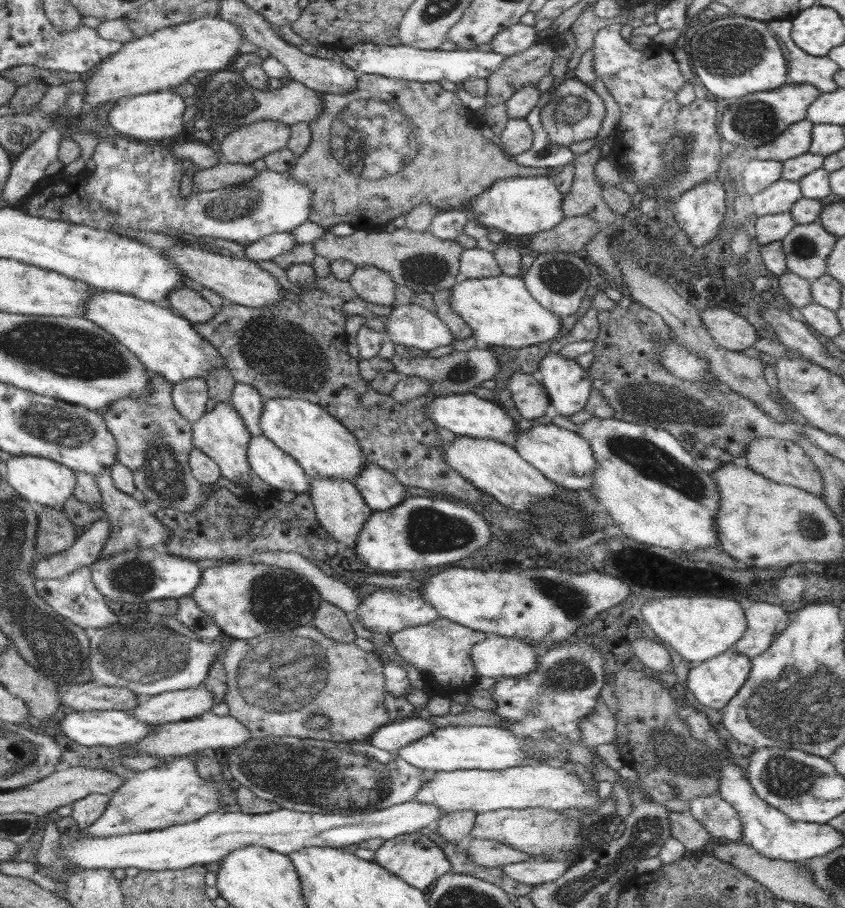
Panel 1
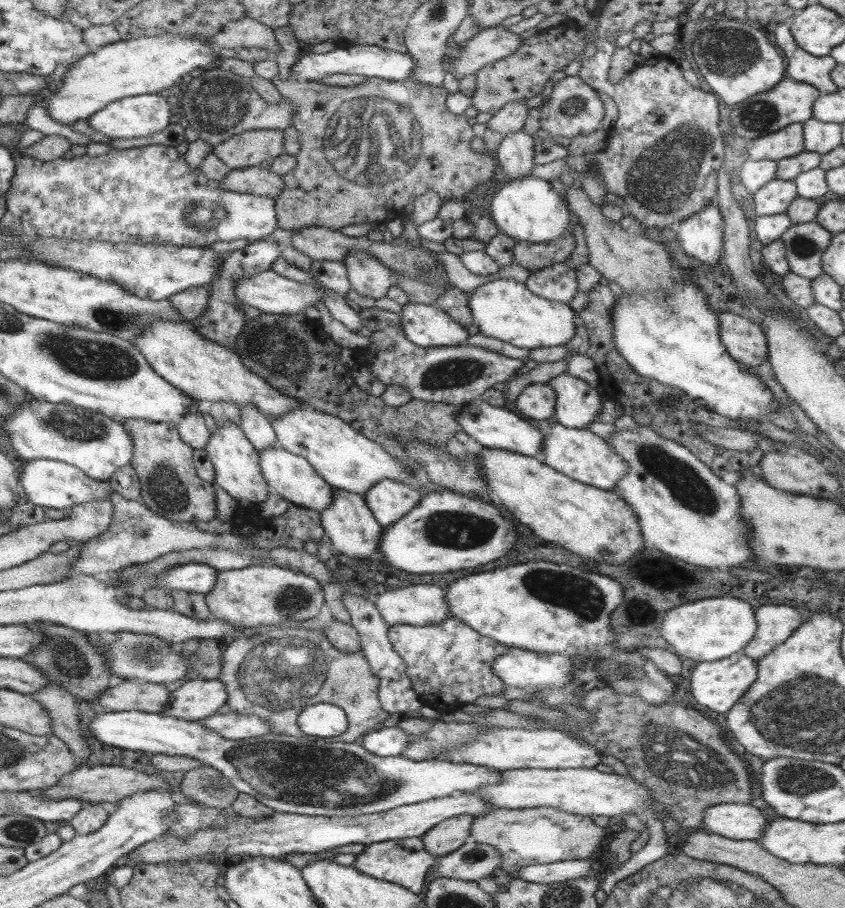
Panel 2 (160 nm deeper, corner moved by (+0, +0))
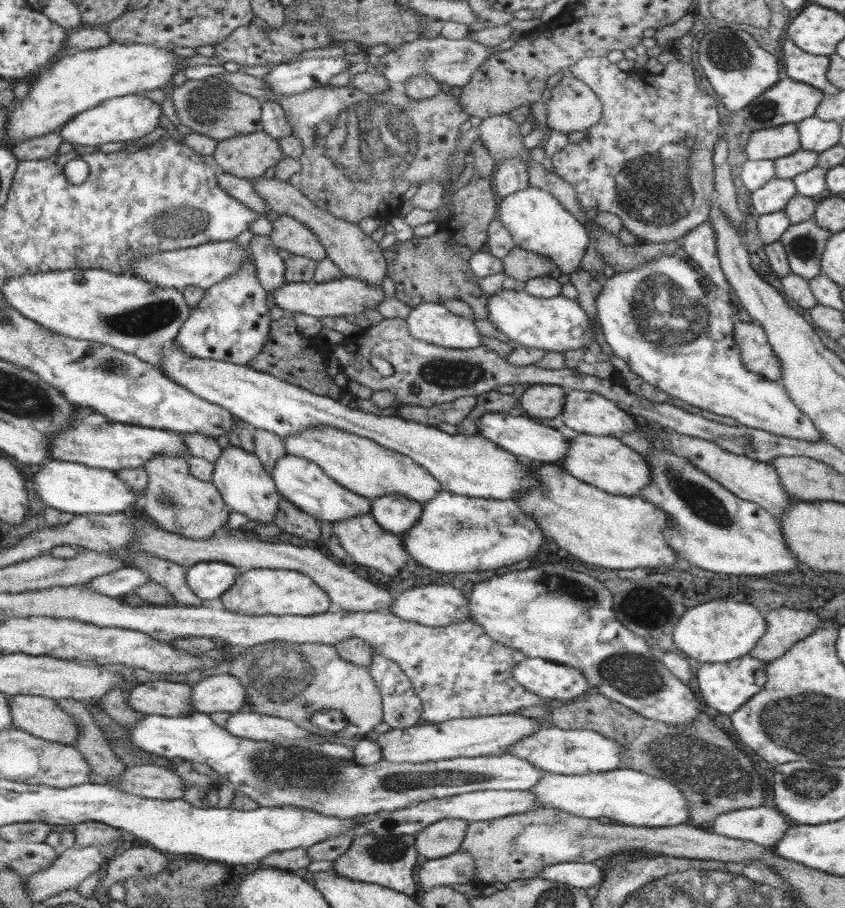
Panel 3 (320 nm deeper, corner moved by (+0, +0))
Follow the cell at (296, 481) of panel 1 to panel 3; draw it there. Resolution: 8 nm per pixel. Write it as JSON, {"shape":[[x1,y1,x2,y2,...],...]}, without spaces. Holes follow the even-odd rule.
{"shape":[[286,454,284,458,276,462,274,470,270,474,284,499,321,521,340,522,353,516,370,513,370,501,345,489,344,486,331,479,320,466,307,459]]}

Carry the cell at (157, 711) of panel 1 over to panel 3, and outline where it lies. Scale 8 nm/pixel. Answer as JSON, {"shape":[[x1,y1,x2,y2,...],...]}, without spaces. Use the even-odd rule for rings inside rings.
{"shape":[[216,674,200,680,190,695,193,712,208,716,212,712,238,713,244,703,244,688,230,674]]}

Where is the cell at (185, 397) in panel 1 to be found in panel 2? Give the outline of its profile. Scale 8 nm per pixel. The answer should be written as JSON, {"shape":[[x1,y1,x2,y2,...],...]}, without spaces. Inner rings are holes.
{"shape":[[189,396,193,404,189,408,182,420,178,421,177,429,180,433,180,438,189,444,192,449,206,449,208,439,211,432,204,423,204,417,202,417,202,410,205,403,202,400,198,400,193,396]]}

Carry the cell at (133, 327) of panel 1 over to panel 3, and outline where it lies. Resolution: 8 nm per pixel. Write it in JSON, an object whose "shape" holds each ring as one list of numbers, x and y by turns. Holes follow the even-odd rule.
{"shape":[[175,340,170,346,165,346,161,354,162,372,171,378,176,384,191,390,200,398,212,404,224,407,235,418,239,418,258,429,266,430,277,434,285,440,288,436,296,436,303,430,309,428,323,428,323,426,333,426,344,432,351,432,364,438,377,442,384,448,395,450,396,453,412,458,414,462,423,466,436,480,440,481,441,490,446,490,452,494,459,494,470,498,490,498,492,500,513,501,531,486,539,486,541,482,535,479,533,472,529,469,529,464,523,458,518,458,510,452,506,452,500,445,484,438,482,435,465,435,456,433,450,435,435,426,426,426,424,423,407,421,396,416,378,416,366,413,357,408,341,403,339,400,314,394,312,391,301,386,294,386,292,383,284,382,276,375,254,370,248,365,232,364,223,360,212,360,211,358,198,358,191,354,186,354]]}

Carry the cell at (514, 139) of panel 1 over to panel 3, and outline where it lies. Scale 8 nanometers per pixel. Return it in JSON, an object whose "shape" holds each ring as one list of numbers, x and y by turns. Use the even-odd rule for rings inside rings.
{"shape":[[509,158,496,166,493,174,494,192,498,200,506,195,526,189,528,185,528,168,523,160]]}

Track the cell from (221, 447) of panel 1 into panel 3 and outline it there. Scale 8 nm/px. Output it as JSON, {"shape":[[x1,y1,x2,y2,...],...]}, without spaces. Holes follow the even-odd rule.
{"shape":[[229,444,227,448,221,450,220,457,213,465,211,483,218,489,231,511,245,514,249,520,256,520,258,523,275,522,279,502,283,496,276,488,271,474,262,466,256,455,248,454]]}

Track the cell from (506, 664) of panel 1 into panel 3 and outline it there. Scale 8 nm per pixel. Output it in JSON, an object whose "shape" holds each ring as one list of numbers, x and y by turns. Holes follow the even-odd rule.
{"shape":[[527,657,516,663,512,678,532,694,556,704,576,701,589,689,585,676,576,668,542,658]]}

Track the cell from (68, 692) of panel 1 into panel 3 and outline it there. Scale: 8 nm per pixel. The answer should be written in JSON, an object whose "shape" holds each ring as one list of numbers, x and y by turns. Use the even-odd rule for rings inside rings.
{"shape":[[156,680,146,684,136,684,129,690,126,704,144,715,166,717,188,717,193,712,190,705,192,688,178,682]]}

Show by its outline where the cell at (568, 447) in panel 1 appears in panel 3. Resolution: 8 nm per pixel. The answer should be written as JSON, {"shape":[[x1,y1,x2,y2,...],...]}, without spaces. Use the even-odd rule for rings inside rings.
{"shape":[[580,433,578,437,569,438,569,445,570,453,562,459,562,464,567,466,568,472,574,478,582,482,610,494,628,497,638,497,640,491,651,483,651,470,646,458,630,449,619,438]]}

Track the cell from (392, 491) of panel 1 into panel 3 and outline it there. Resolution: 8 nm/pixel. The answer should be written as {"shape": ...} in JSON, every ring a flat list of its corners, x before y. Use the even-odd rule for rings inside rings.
{"shape":[[389,494,370,501,370,514,388,532,402,536,408,532,423,511,423,505,401,494]]}

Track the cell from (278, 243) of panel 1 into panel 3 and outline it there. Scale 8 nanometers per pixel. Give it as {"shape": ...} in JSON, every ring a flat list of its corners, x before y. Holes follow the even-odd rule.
{"shape":[[249,255,238,272,208,288,198,306,192,309,175,338,175,344,186,354,248,365,263,349,273,320,267,292,258,280,253,260]]}

